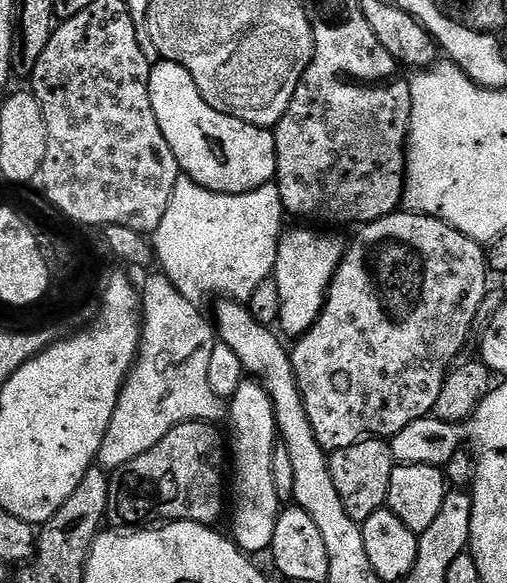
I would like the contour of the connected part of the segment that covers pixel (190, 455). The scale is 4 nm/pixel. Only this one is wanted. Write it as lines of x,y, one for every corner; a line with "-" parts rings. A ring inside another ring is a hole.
203,420
174,426
154,450
111,473
107,519
117,520
120,526
174,520
219,525
220,515
226,512
226,440
216,428

